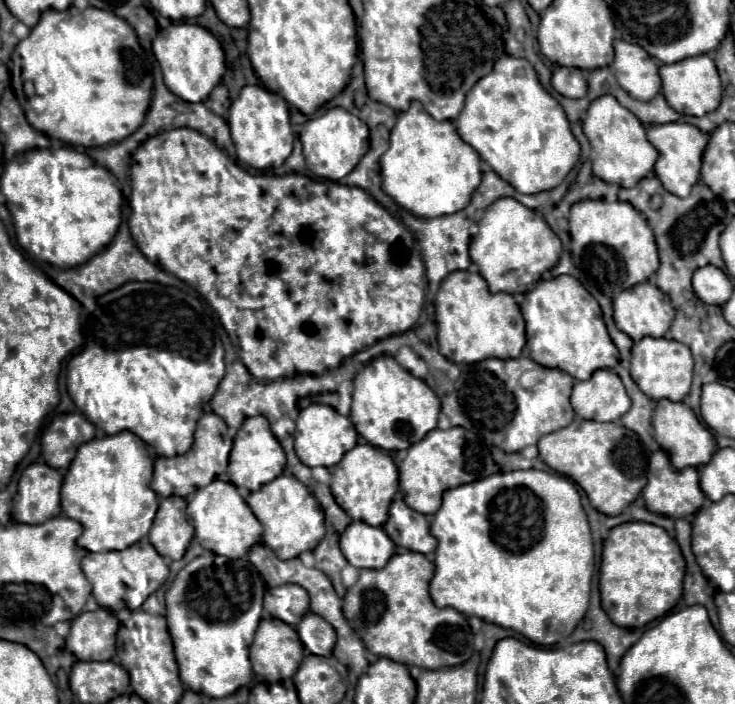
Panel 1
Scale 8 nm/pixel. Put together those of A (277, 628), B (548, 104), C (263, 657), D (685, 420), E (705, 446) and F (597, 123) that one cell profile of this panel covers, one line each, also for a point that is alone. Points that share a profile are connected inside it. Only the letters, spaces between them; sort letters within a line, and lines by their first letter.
A C
B
D E
F

